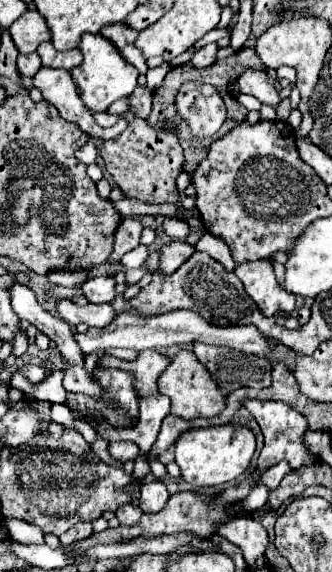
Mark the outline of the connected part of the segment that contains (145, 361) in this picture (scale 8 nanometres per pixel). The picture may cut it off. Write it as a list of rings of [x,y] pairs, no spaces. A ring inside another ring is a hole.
[[[142,350],[138,354],[138,358],[132,360],[132,362],[118,360],[118,358],[106,354],[96,364],[102,366],[102,368],[118,368],[118,370],[134,372],[134,376],[136,376],[136,382],[134,382],[136,394],[140,398],[144,398],[144,396],[152,396],[152,394],[158,392],[158,378],[168,368],[170,358],[156,352],[156,350]]]

